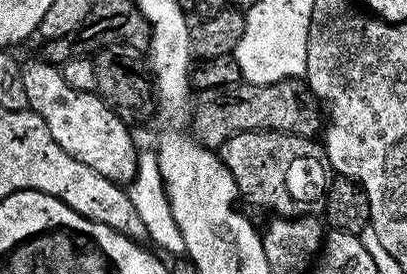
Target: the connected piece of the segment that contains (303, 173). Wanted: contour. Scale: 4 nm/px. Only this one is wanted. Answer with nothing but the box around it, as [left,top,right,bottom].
[220,129,332,217]

